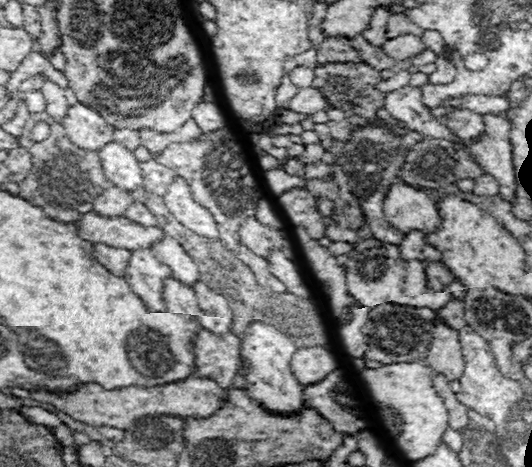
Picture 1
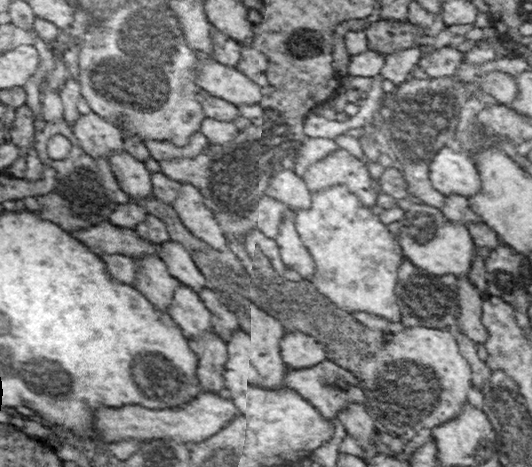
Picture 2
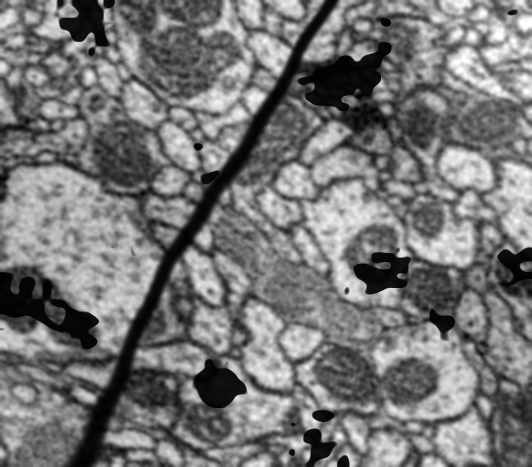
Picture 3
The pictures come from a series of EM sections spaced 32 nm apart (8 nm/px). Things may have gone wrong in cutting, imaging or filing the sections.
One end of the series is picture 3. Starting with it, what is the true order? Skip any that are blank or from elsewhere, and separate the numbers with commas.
3, 1, 2

